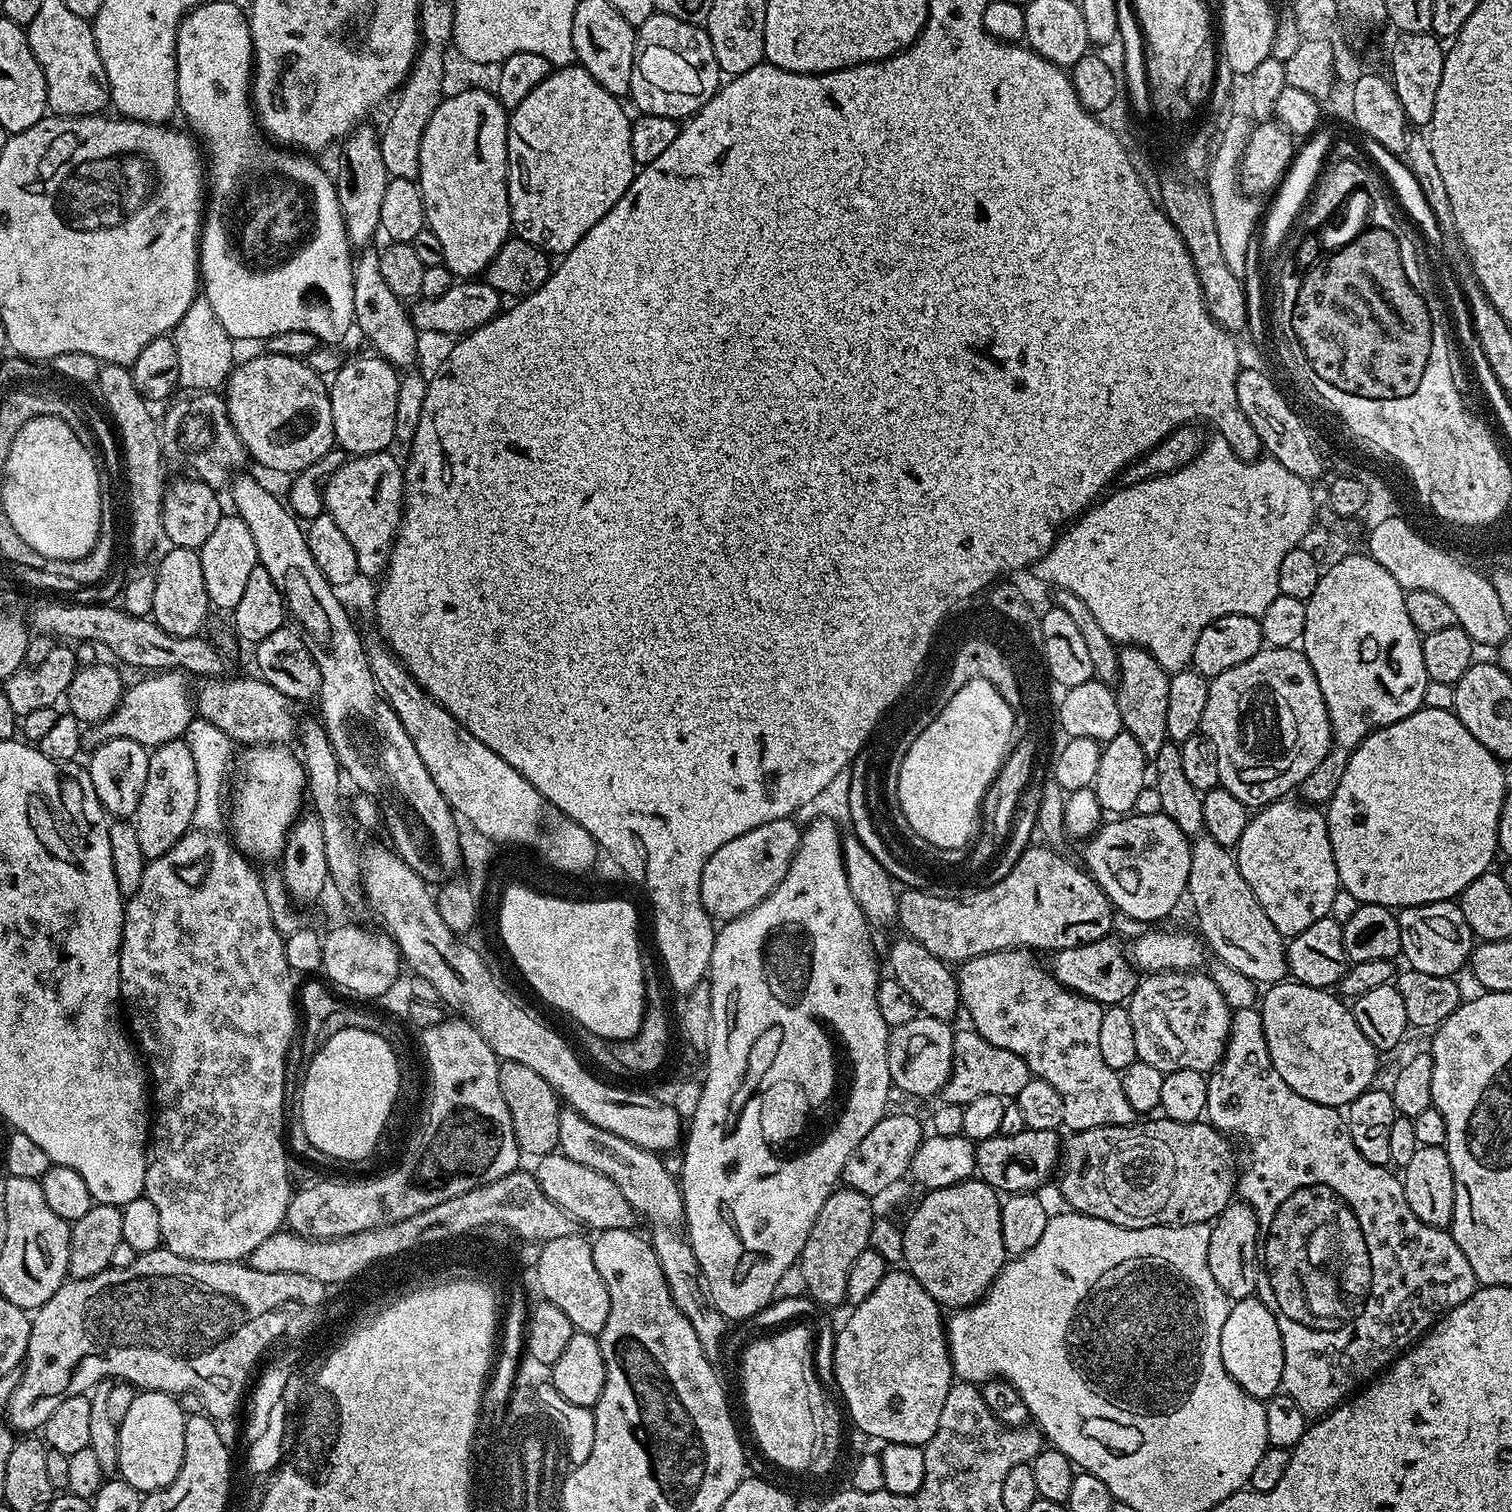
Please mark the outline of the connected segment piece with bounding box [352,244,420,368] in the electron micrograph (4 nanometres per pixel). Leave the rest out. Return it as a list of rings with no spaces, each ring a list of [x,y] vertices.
[[[375,245],[363,247],[355,257],[352,267],[352,285],[354,286],[353,321],[357,329],[374,346],[373,351],[393,367],[413,367],[418,354],[419,335],[412,324],[405,303],[396,296],[383,280],[380,251]]]

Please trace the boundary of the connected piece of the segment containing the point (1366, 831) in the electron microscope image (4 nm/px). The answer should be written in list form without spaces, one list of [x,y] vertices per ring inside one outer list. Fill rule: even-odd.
[[[1422,706],[1417,712],[1398,722],[1369,732],[1362,743],[1352,749],[1345,763],[1342,778],[1338,782],[1338,790],[1326,805],[1330,846],[1334,850],[1334,862],[1338,866],[1341,889],[1354,894],[1354,898],[1361,904],[1377,904],[1393,910],[1417,907],[1420,904],[1455,901],[1460,893],[1466,890],[1466,886],[1474,882],[1474,878],[1493,867],[1492,859],[1498,856],[1498,818],[1502,802],[1509,791],[1504,768],[1505,765],[1497,760],[1494,754],[1490,754],[1490,750],[1486,750],[1486,746],[1482,746],[1482,742],[1478,742],[1478,738],[1474,738],[1474,734],[1470,734],[1466,726],[1462,726],[1462,722],[1452,710]]]

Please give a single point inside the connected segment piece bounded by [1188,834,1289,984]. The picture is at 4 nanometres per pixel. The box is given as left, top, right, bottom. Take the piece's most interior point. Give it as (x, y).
(1232, 922)

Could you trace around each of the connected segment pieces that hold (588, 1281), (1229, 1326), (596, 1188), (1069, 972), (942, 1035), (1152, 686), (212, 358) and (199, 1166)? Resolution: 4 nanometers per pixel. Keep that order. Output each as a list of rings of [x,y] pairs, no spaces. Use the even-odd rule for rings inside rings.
[[[580,1235],[543,1241],[539,1245],[540,1257],[534,1260],[534,1273],[540,1283],[539,1295],[554,1302],[554,1306],[570,1318],[575,1331],[599,1337],[606,1326],[606,1318],[610,1318],[610,1294],[602,1274],[598,1274],[598,1266],[594,1266],[592,1240]]]
[[[1255,1295],[1235,1301],[1226,1314],[1226,1326],[1222,1326],[1222,1366],[1255,1400],[1265,1402],[1277,1395],[1282,1388],[1282,1334],[1274,1314]]]
[[[559,1150],[539,1157],[535,1164],[534,1175],[542,1194],[546,1194],[550,1202],[562,1206],[562,1210],[566,1210],[566,1214],[570,1214],[583,1227],[585,1224],[588,1228],[605,1232],[615,1228],[632,1228],[637,1223],[636,1211],[630,1202],[626,1202],[622,1190],[618,1190],[618,1186],[606,1178],[606,1174],[598,1174],[598,1170],[590,1170],[590,1166],[573,1162]]]
[[[1113,938],[1090,942],[1086,946],[1074,946],[1051,957],[1050,971],[1064,988],[1089,996],[1101,1006],[1120,1006],[1132,999],[1132,991],[1138,983],[1138,972],[1129,953]]]
[[[917,1014],[910,1022],[891,1029],[888,1033],[888,1061],[892,1087],[908,1096],[932,1096],[943,1089],[952,1073],[953,1025],[933,1016]]]
[[[1124,646],[1119,649],[1120,677],[1116,701],[1123,731],[1134,734],[1142,754],[1154,758],[1162,746],[1169,743],[1166,728],[1166,706],[1169,705],[1170,673],[1145,648]]]
[[[197,302],[182,314],[182,322],[178,322],[171,333],[174,346],[178,350],[178,370],[180,371],[179,387],[197,392],[216,392],[225,387],[229,372],[234,367],[232,347],[234,341],[230,334],[218,322],[218,314],[214,314],[214,306],[207,302]]]
[[[189,830],[169,852],[162,854],[156,860],[149,860],[145,863],[142,883],[138,886],[138,894],[127,897],[124,905],[124,933],[120,939],[120,1000],[122,1001],[122,1008],[124,1004],[125,1010],[128,1011],[129,1021],[127,1020],[127,1023],[130,1025],[131,1035],[134,1037],[135,1043],[138,1045],[139,1051],[146,1061],[146,1068],[150,1073],[150,1088],[154,1093],[154,1123],[150,1128],[150,1159],[148,1161],[148,1169],[146,1170],[146,1178],[144,1179],[144,1195],[148,1196],[150,1202],[154,1202],[154,1207],[158,1209],[158,1218],[162,1225],[162,1238],[164,1239],[163,1247],[169,1248],[171,1252],[178,1254],[182,1258],[190,1258],[191,1260],[205,1260],[206,1262],[230,1260],[240,1262],[251,1254],[254,1246],[262,1246],[262,1242],[266,1242],[266,1238],[270,1238],[270,1234],[279,1232],[285,1227],[288,1219],[288,1207],[292,1201],[294,1184],[288,1181],[288,1154],[290,1155],[290,1152],[286,1147],[286,1129],[284,1130],[284,1071],[288,1068],[288,1051],[291,1050],[292,1039],[296,1036],[298,984],[292,981],[294,973],[286,962],[284,936],[276,929],[276,923],[270,914],[270,902],[266,902],[261,873],[256,873],[248,865],[250,860],[245,853],[229,843],[227,839],[224,841],[222,837],[223,835],[214,832]]]

